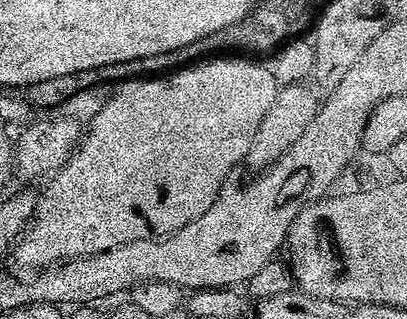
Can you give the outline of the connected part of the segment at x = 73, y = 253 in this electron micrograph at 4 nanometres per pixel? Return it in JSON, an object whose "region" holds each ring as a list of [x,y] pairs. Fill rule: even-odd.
{"region":[[[212,59],[206,63],[196,64],[181,73],[172,73],[162,79],[144,79],[128,81],[123,89],[95,118],[91,121],[91,130],[86,130],[85,136],[79,142],[79,148],[69,159],[63,170],[50,178],[46,186],[47,194],[39,197],[39,205],[35,209],[35,219],[31,228],[23,234],[18,246],[17,257],[23,265],[28,265],[31,271],[42,271],[68,261],[79,261],[83,257],[96,257],[102,253],[113,251],[122,245],[134,241],[154,241],[165,237],[172,237],[177,231],[189,227],[197,219],[205,215],[219,202],[219,196],[228,188],[231,172],[238,165],[242,166],[249,155],[249,147],[253,147],[253,139],[257,139],[257,131],[261,127],[265,115],[269,115],[269,107],[277,99],[281,86],[277,83],[274,72],[263,65],[254,65],[251,59]]]}

